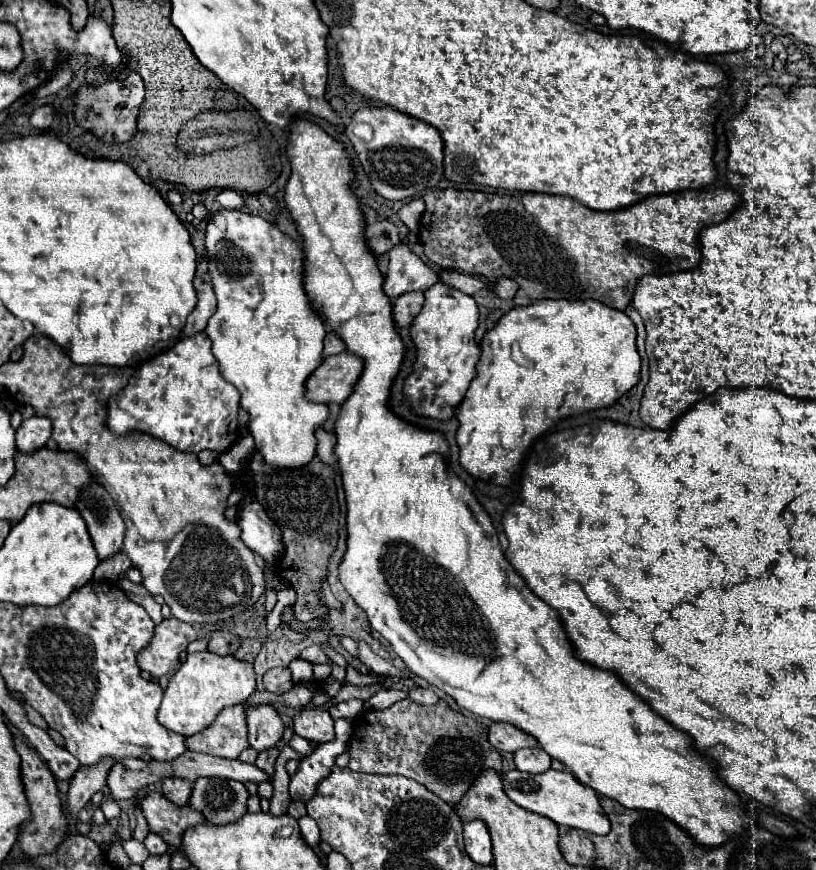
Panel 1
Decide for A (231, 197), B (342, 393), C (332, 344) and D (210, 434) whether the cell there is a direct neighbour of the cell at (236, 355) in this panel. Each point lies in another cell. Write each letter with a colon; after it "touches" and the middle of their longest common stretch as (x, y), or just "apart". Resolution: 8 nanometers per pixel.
A: touches (232, 209)
B: touches (305, 386)
C: touches (323, 343)
D: touches (220, 369)

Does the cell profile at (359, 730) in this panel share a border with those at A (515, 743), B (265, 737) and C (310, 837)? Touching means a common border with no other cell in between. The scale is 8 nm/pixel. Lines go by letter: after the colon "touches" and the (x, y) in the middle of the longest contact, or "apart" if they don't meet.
A: touches (490, 743)
B: apart
C: apart

